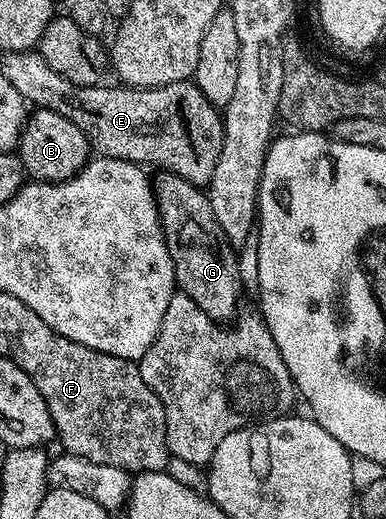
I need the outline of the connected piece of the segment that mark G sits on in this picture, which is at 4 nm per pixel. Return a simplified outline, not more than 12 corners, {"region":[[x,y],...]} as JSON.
{"region":[[152,178],[177,289],[215,322],[239,313],[236,248],[209,193]]}

